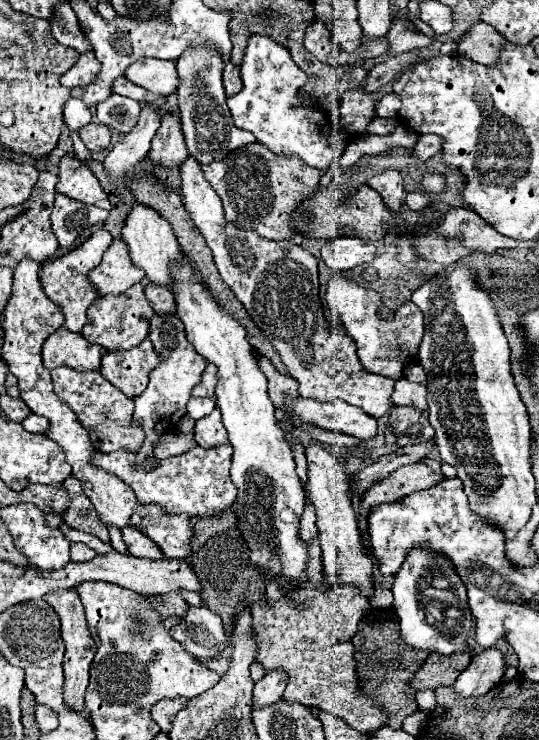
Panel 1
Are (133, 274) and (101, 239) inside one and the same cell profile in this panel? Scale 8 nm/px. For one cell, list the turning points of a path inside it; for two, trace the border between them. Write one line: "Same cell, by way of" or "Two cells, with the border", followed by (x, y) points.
Two cells, with the border (91, 288), (88, 274), (100, 264), (101, 259), (104, 257), (104, 252), (108, 251), (110, 244), (115, 239)

